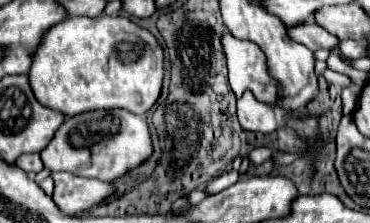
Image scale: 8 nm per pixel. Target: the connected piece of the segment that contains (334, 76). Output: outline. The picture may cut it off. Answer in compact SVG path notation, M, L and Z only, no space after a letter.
M325 70L325 80L331 82L331 84L335 84L335 86L349 86L349 84L353 84L349 76L333 72L333 70Z

